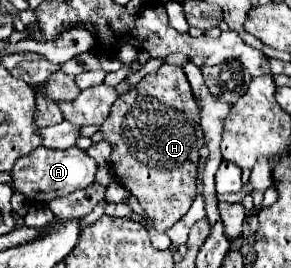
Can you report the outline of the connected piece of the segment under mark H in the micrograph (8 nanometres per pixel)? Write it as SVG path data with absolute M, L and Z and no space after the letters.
M164 63L156 73L146 75L134 91L120 95L114 101L108 119L102 123L100 133L104 135L104 141L112 145L112 175L140 201L158 233L164 233L182 215L186 215L196 197L196 177L200 161L198 151L204 145L204 133L200 127L200 109L192 97L192 89L182 67Z

